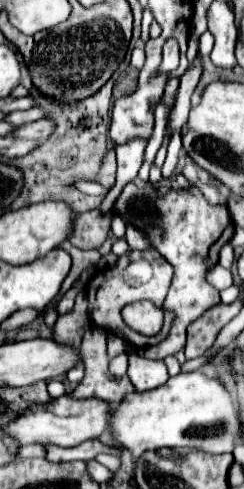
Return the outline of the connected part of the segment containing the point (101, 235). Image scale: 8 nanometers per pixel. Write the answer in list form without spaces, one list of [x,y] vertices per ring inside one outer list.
[[[92,209],[74,217],[74,237],[70,243],[78,249],[100,249],[110,233],[114,213],[100,213],[100,209]]]

